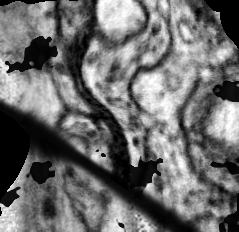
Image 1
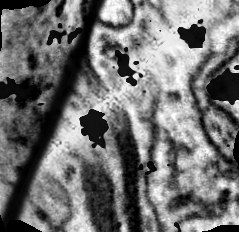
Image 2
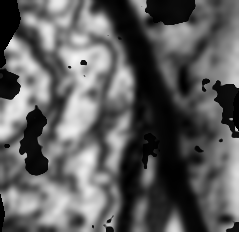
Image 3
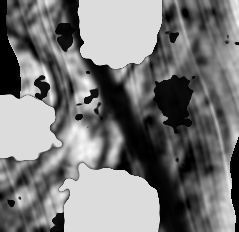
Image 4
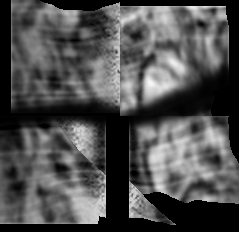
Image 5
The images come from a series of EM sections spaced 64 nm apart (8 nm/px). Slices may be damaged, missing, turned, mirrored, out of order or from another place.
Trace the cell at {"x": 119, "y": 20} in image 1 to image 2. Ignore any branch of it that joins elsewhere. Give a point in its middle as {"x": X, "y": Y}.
{"x": 110, "y": 1}

